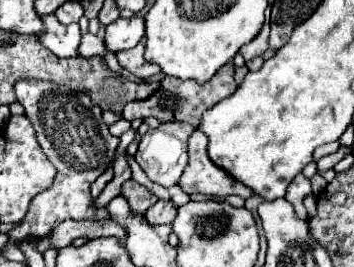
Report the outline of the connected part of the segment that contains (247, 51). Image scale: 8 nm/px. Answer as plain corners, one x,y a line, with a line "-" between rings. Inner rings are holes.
265,21
261,33
249,45
245,45
245,49
241,49
241,55
249,61
253,57
263,55
267,49
269,49
269,21

